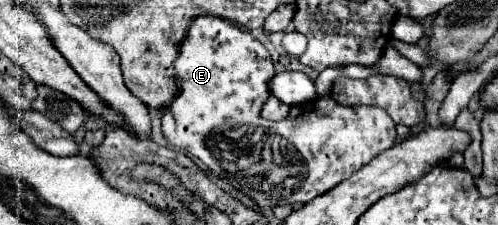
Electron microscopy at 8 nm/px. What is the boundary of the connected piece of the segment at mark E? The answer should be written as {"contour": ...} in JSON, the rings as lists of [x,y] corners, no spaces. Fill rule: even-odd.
{"contour":[[[199,16],[193,20],[183,44],[181,44],[181,50],[179,50],[179,58],[174,62],[175,74],[177,76],[177,82],[180,86],[181,94],[177,94],[173,98],[173,102],[165,108],[165,114],[163,114],[163,134],[167,138],[167,142],[171,146],[175,146],[177,150],[185,150],[189,156],[197,158],[203,166],[209,168],[209,172],[217,178],[225,178],[229,180],[231,186],[235,186],[237,190],[245,192],[247,196],[251,196],[261,208],[265,206],[281,206],[281,204],[295,204],[295,202],[309,202],[321,194],[325,194],[327,190],[335,188],[339,182],[347,180],[351,174],[355,174],[361,166],[369,164],[377,154],[389,150],[395,140],[397,140],[397,132],[395,132],[395,122],[391,120],[391,116],[387,112],[383,112],[383,108],[379,106],[341,106],[337,104],[331,96],[323,96],[319,100],[311,100],[307,104],[301,106],[301,116],[297,118],[287,118],[287,120],[281,120],[281,122],[271,122],[271,120],[265,120],[261,116],[261,108],[265,104],[265,100],[269,98],[269,82],[271,78],[275,76],[275,70],[273,70],[273,62],[271,62],[271,56],[269,52],[265,50],[265,46],[261,42],[257,42],[247,30],[241,30],[237,28],[235,24],[227,22],[227,20],[221,20],[217,16]]]}

